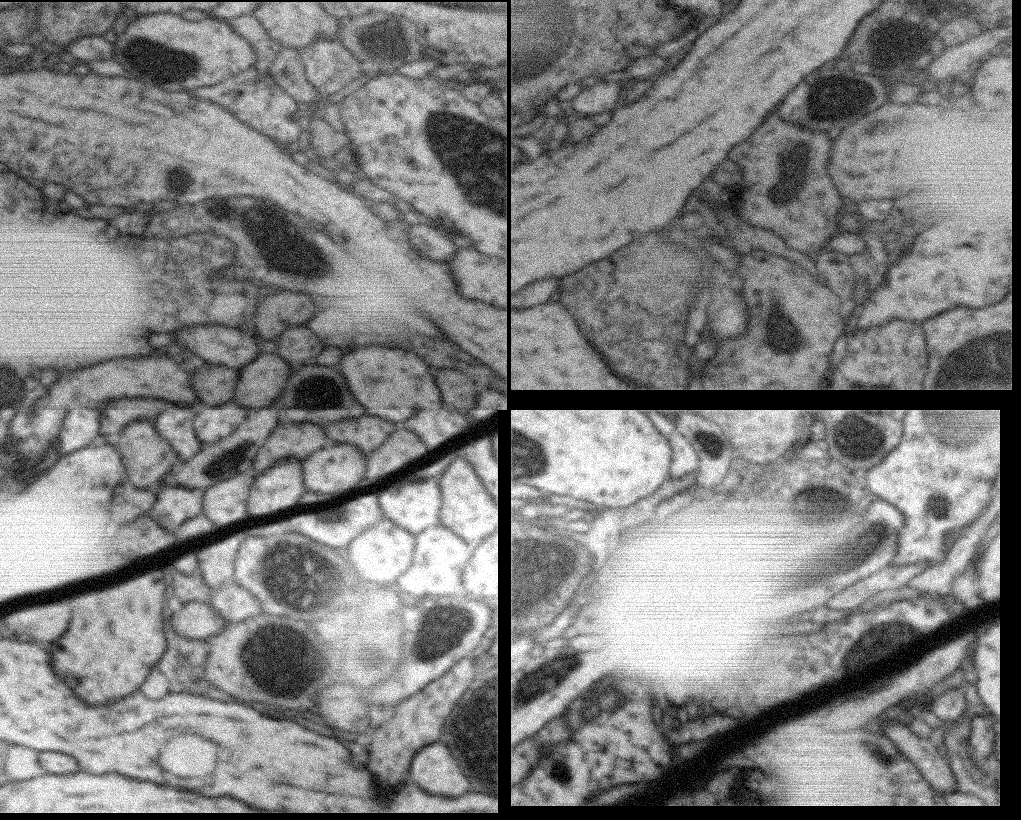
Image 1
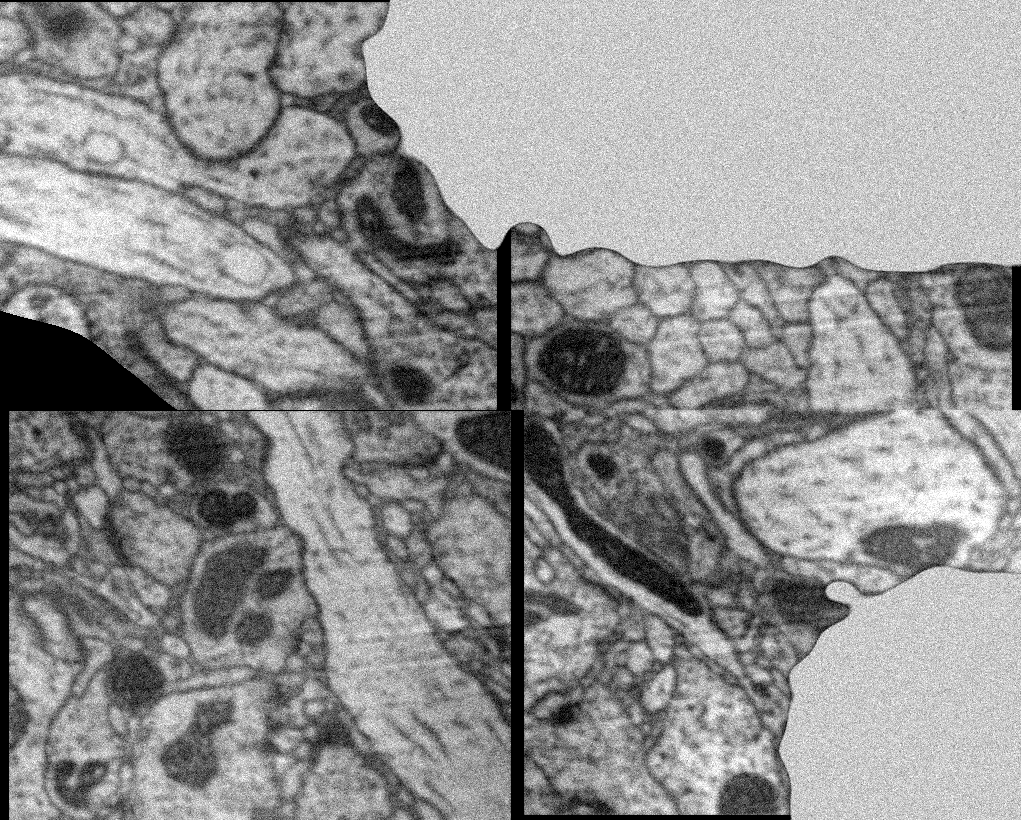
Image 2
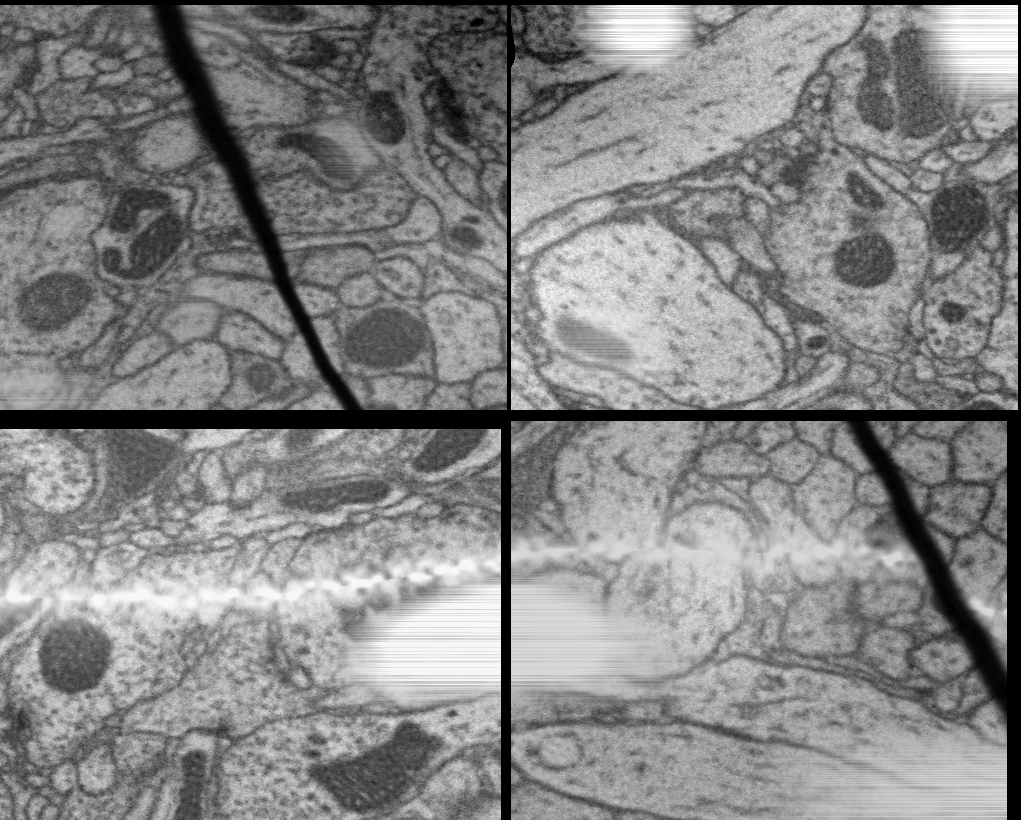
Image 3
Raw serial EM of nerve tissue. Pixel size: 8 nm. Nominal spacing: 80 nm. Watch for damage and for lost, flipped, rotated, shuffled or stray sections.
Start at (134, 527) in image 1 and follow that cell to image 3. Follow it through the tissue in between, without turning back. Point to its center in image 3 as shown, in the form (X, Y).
(731, 458)

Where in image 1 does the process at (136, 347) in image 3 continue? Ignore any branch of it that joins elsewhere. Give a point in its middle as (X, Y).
(82, 425)

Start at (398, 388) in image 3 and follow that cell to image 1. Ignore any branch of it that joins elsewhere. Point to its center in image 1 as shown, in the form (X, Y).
(368, 433)

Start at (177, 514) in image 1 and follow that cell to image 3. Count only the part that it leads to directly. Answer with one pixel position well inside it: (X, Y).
(772, 431)

